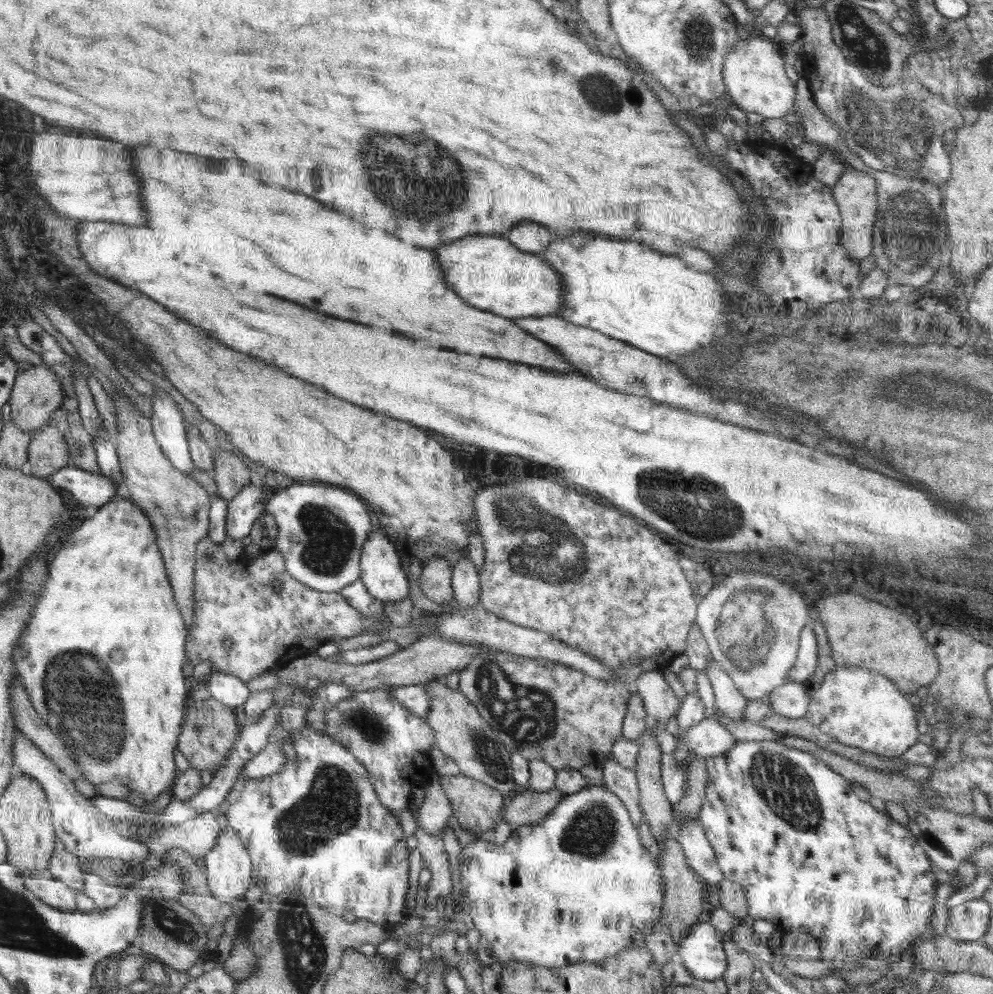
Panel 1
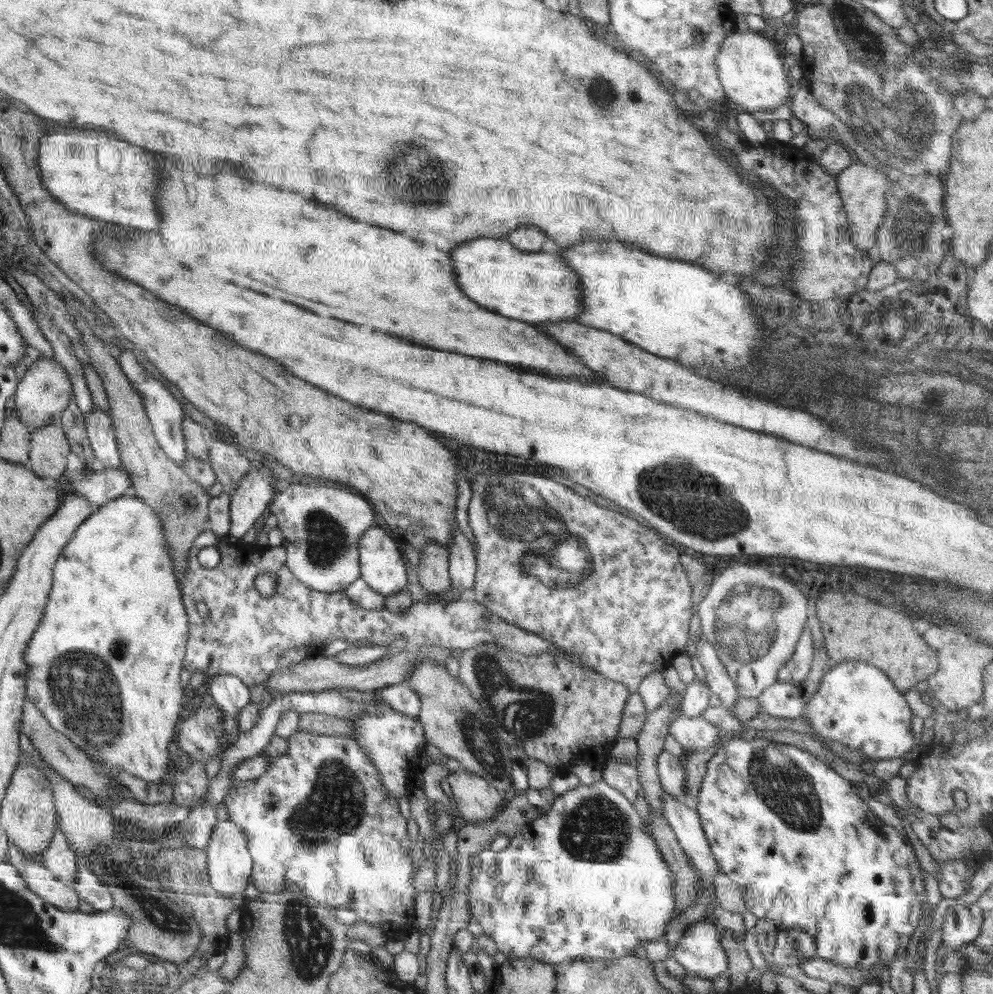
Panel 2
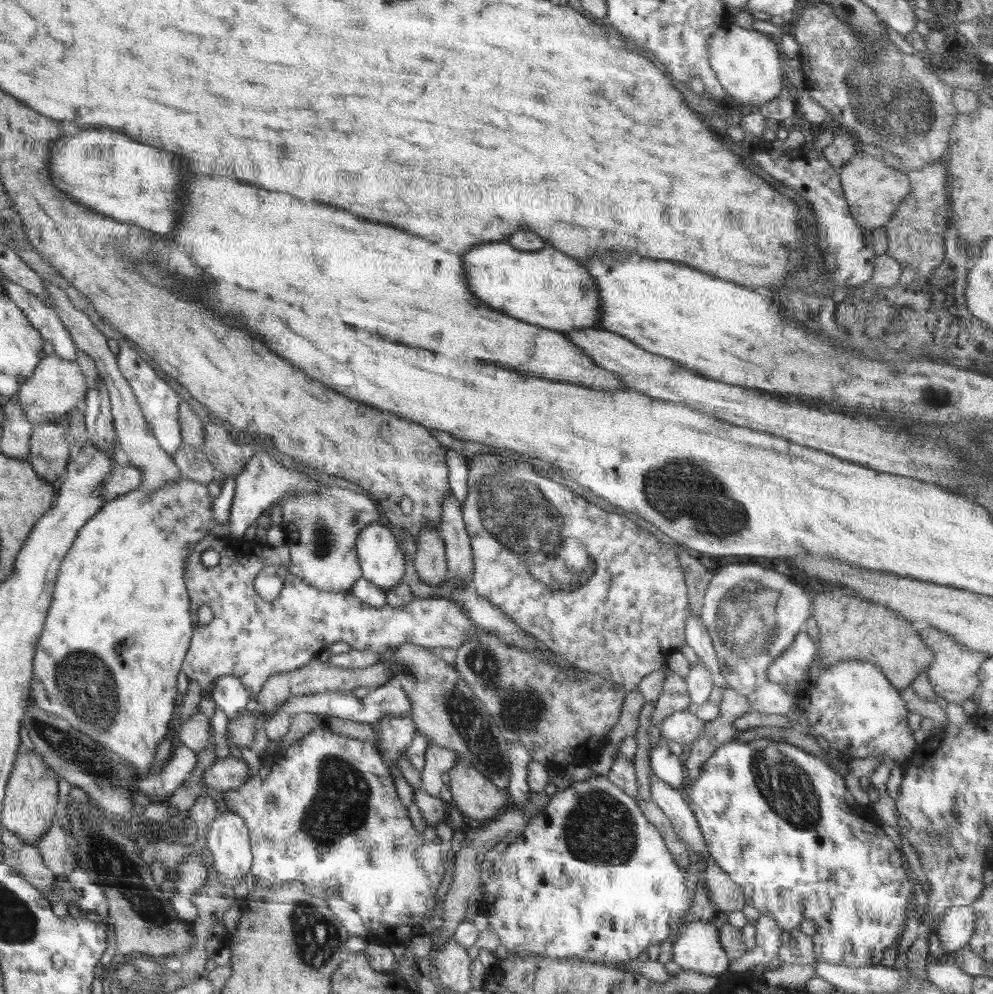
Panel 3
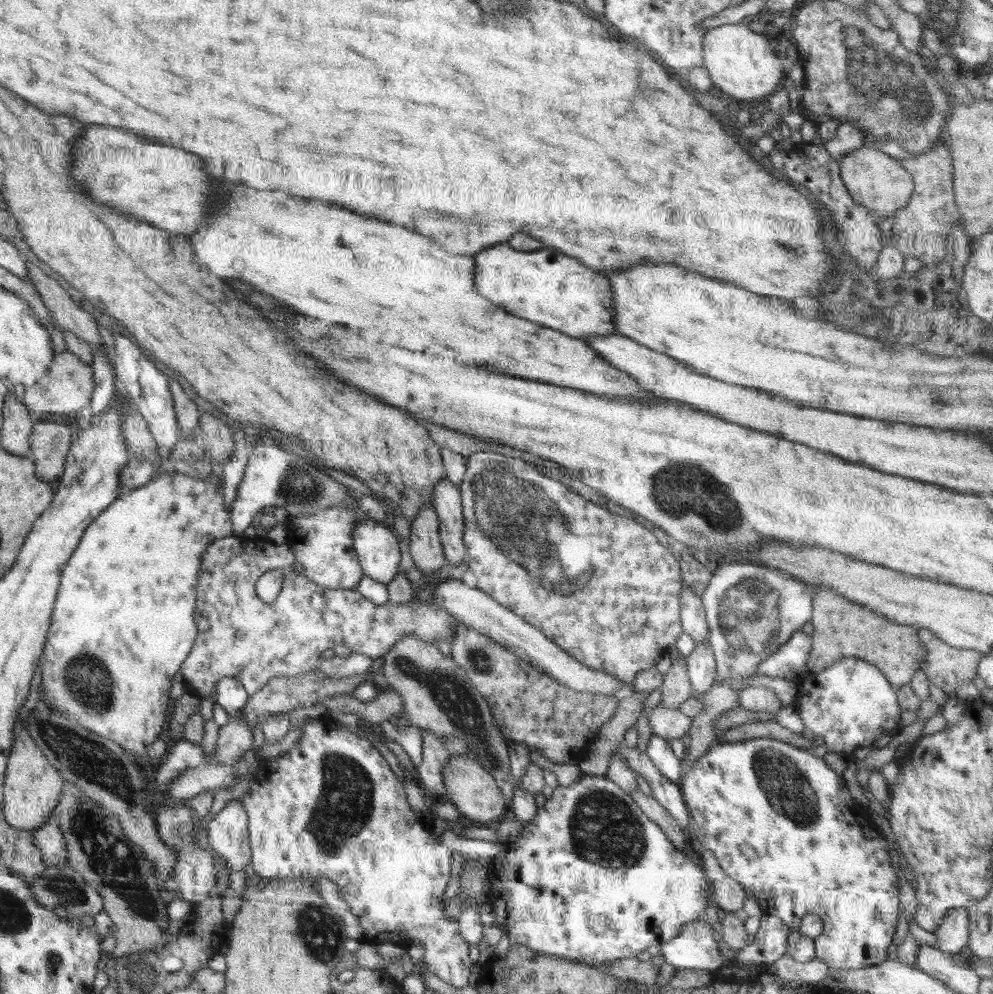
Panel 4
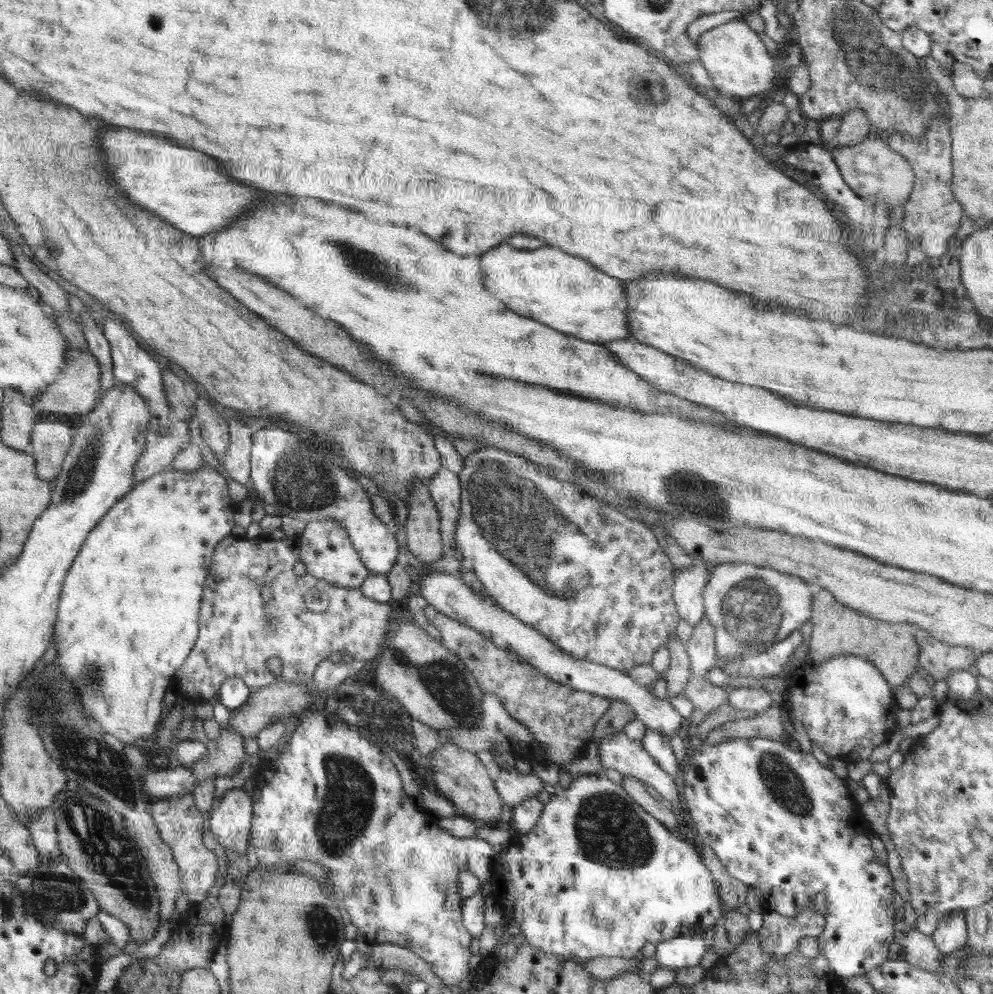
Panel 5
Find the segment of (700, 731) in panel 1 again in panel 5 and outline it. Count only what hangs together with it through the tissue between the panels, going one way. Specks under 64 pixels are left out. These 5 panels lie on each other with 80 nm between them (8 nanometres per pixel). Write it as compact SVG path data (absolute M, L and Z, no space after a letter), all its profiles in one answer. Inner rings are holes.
M430 571L419 580L415 579L414 590L422 595L427 604L432 605L438 612L490 636L490 639L520 655L552 681L580 692L593 693L625 702L634 709L636 719L641 720L648 729L670 736L672 733L683 734L687 720L671 707L668 700L656 698L652 691L640 686L624 671L570 656L533 626L524 624L511 612L496 605L490 597L475 592L462 579L445 571Z

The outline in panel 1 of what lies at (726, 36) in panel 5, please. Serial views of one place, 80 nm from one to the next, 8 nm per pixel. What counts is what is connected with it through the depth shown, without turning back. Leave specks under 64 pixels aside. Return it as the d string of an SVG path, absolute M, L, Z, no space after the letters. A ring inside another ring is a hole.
M766 32L762 36L751 36L745 40L738 38L732 47L732 52L728 52L728 56L724 58L723 81L730 98L741 110L756 112L765 118L783 118L792 110L797 87L786 76L785 63L778 51L778 46L771 41L771 33Z

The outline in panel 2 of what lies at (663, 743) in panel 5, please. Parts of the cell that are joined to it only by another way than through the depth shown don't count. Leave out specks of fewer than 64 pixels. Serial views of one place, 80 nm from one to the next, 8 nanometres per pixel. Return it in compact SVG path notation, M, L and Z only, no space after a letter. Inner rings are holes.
M663 750L656 764L661 786L667 793L681 798L686 780L684 757Z

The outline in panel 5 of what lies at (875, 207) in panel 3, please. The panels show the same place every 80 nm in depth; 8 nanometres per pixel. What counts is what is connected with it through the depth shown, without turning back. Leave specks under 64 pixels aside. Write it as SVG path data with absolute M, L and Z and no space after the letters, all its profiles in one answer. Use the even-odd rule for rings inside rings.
M872 131L862 141L830 150L846 184L861 199L884 204L890 208L902 206L915 185L915 174L910 163L887 143L888 135Z

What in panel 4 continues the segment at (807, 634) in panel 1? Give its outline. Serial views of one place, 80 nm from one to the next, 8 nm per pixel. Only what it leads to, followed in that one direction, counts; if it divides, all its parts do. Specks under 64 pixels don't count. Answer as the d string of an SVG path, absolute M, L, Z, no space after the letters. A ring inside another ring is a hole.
M802 630L796 631L776 649L776 652L758 663L756 672L758 675L786 680L799 678L806 674L811 648L811 636Z

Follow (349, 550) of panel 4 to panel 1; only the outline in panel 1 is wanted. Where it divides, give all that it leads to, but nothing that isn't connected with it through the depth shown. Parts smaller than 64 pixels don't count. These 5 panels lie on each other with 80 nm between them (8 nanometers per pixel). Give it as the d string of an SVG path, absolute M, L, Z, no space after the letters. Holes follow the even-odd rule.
M294 484L286 490L275 490L272 498L268 500L267 514L272 514L276 522L278 536L274 541L274 549L280 551L280 554L285 558L285 569L302 584L313 588L320 592L338 593L344 587L347 587L352 582L357 581L360 578L360 559L362 554L362 546L366 544L368 535L374 530L374 522L371 520L370 512L358 496L354 496L352 491L342 490L342 488L322 488L318 484Z

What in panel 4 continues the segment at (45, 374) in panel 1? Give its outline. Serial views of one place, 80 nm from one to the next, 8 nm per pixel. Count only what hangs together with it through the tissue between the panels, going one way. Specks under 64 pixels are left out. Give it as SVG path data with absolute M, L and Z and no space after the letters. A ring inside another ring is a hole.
M66 350L53 357L53 366L49 368L45 378L39 380L35 386L20 390L20 395L30 419L36 424L42 418L46 418L46 414L64 416L68 413L86 412L94 387L93 367L85 365L85 362L82 362L75 354Z

